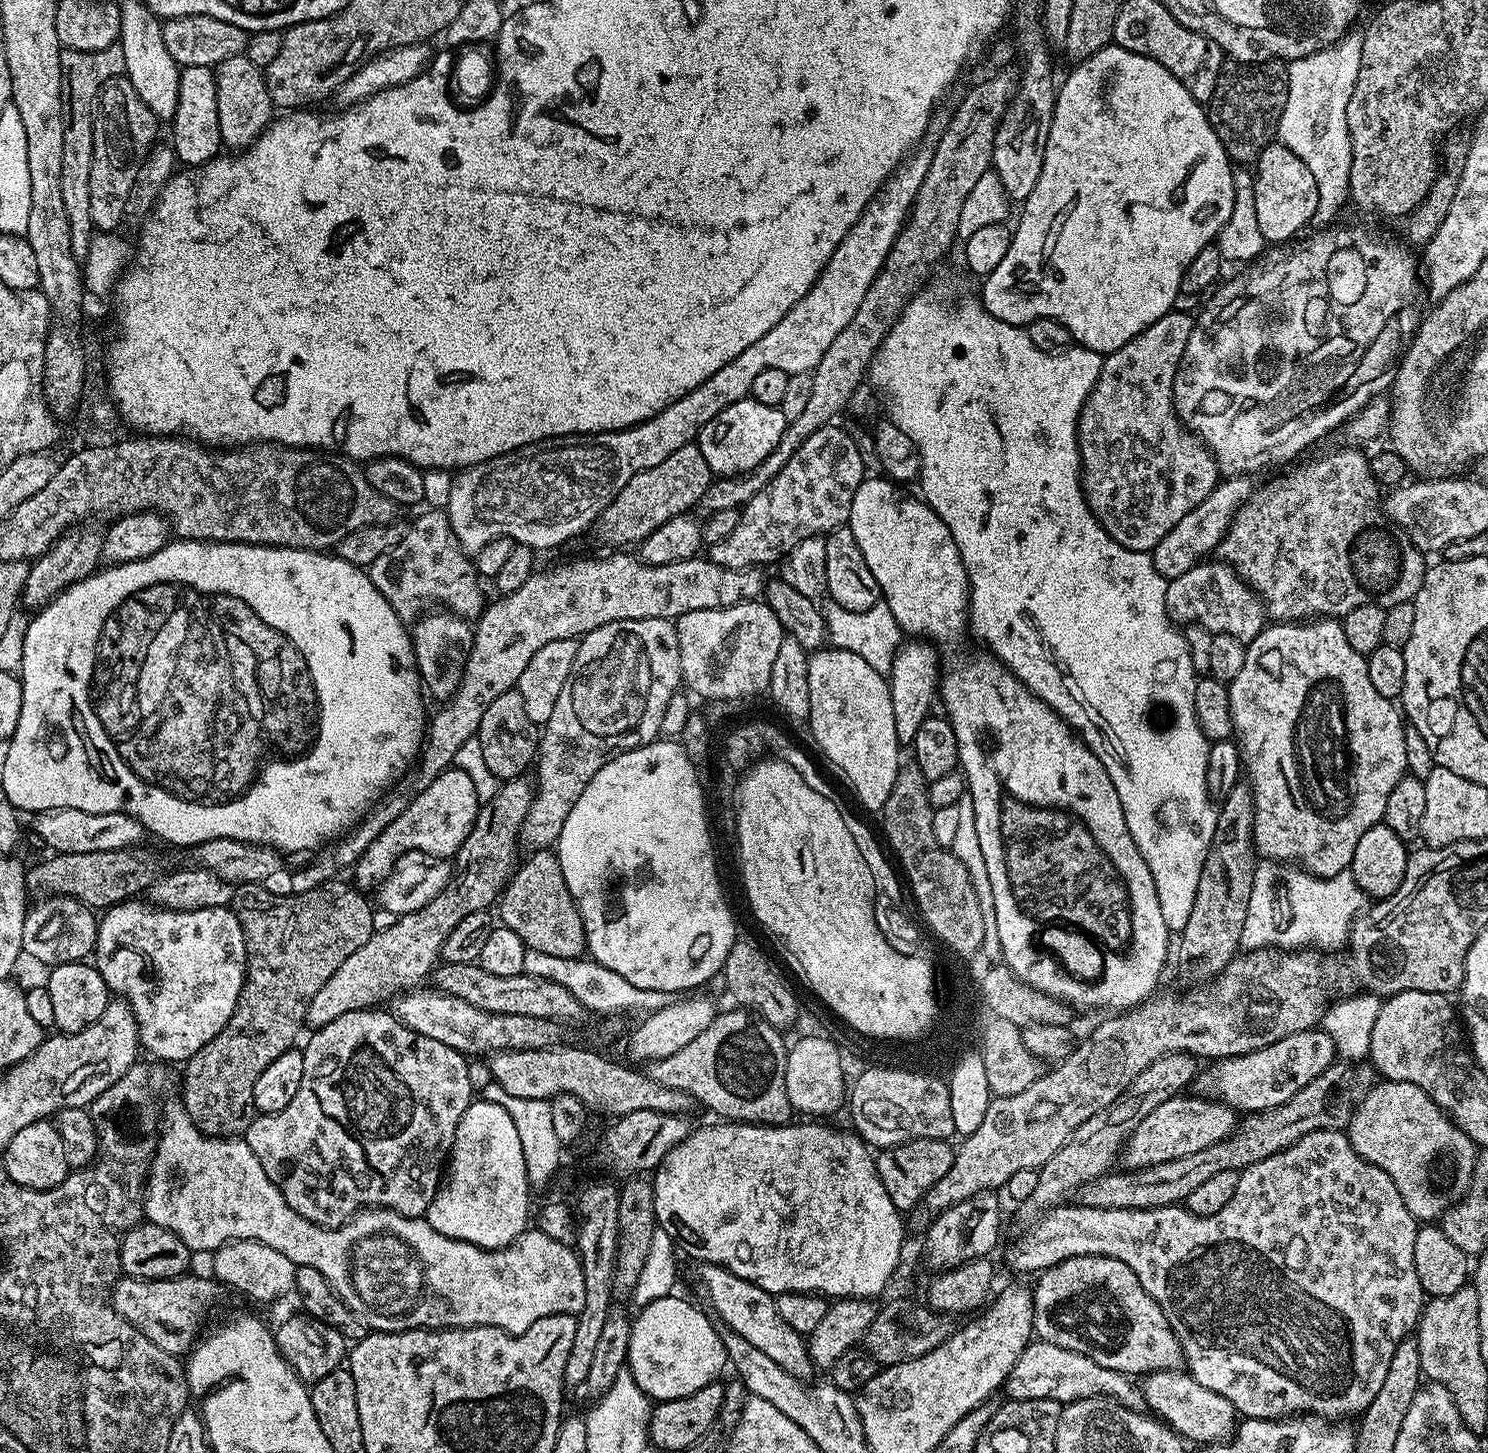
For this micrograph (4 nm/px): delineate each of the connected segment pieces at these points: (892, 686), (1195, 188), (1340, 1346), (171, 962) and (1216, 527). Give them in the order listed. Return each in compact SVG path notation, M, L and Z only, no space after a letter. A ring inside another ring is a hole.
M908 638L905 641L897 650L892 660L892 673L889 671L886 679L890 702L894 706L894 730L898 730L898 742L901 746L911 746L914 734L918 734L922 722L930 715L928 703L937 699L942 667L940 656L936 653L939 651L929 641L923 638Z
M1111 43L1107 48L1098 50L1088 60L1079 61L1076 68L1064 84L1059 85L1056 93L1056 105L1050 122L1050 134L1046 138L1046 154L1042 162L1042 174L1038 174L1038 186L1030 190L1030 198L1022 201L1024 208L1020 212L1020 221L1014 224L1010 250L1006 250L1006 258L998 262L997 268L989 276L983 277L984 308L1007 324L1026 326L1031 320L1038 318L1054 318L1070 330L1073 341L1081 348L1089 348L1101 354L1107 354L1126 346L1130 338L1134 338L1146 326L1158 322L1168 312L1177 307L1176 296L1181 295L1182 274L1186 274L1186 266L1194 262L1198 250L1213 243L1216 236L1226 226L1226 218L1230 218L1230 210L1234 210L1234 171L1233 161L1228 159L1228 152L1222 146L1218 134L1214 134L1214 126L1210 126L1205 105L1195 100L1154 58L1146 58L1142 54L1134 54L1130 50L1120 48Z
M1331 1128L1306 1134L1306 1138L1294 1142L1294 1146L1278 1154L1270 1154L1270 1158L1262 1158L1262 1162L1254 1162L1254 1166L1243 1169L1238 1178L1238 1190L1234 1190L1234 1198L1230 1198L1230 1202L1226 1202L1218 1214L1195 1216L1187 1207L1175 1204L1167 1204L1165 1208L1095 1208L1082 1206L1079 1202L1065 1202L1025 1227L1028 1229L1008 1248L1008 1264L1016 1272L1039 1274L1075 1256L1105 1256L1126 1262L1126 1266L1134 1270L1146 1294L1150 1294L1150 1298L1162 1306L1162 1314L1166 1314L1166 1322L1170 1322L1180 1343L1188 1375L1206 1386L1206 1390L1222 1394L1222 1398L1236 1407L1241 1417L1279 1420L1297 1414L1311 1414L1336 1422L1341 1418L1362 1414L1370 1402L1374 1402L1382 1382L1386 1382L1386 1369L1390 1367L1390 1358L1394 1358L1398 1342L1409 1339L1410 1333L1420 1323L1426 1294L1418 1282L1418 1270L1414 1270L1417 1227L1418 1221L1410 1214L1410 1210L1406 1210L1406 1202L1402 1202L1402 1194L1398 1194L1398 1186L1394 1186L1390 1174L1363 1160L1352 1149L1347 1135Z
M133 898L99 917L94 966L102 974L109 993L127 1000L134 1010L141 1049L160 1062L186 1062L230 1022L244 985L248 955L242 926L231 907L179 912Z
M1229 476L1221 479L1216 489L1201 504L1194 506L1194 510L1190 510L1190 514L1186 514L1186 518L1182 518L1182 522L1178 522L1178 526L1174 526L1174 530L1170 530L1170 534L1166 534L1162 542L1158 542L1158 546L1152 548L1150 555L1154 570L1158 570L1158 574L1162 574L1164 579L1169 581L1178 578L1178 574L1186 574L1186 570L1211 557L1208 555L1211 552L1213 555L1219 549L1232 519L1236 517L1236 511L1252 495L1254 485L1250 481L1248 476Z

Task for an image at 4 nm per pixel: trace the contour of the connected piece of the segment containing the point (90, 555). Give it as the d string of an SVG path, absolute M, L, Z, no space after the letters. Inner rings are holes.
M81 522L69 528L46 552L31 561L22 593L23 607L32 608L31 610L45 608L59 592L65 592L70 585L86 579L101 567L100 555L105 529L96 524L99 523Z

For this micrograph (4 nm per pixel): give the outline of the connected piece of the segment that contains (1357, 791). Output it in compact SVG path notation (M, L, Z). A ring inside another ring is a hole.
M1316 618L1311 622L1272 622L1255 636L1246 646L1246 662L1242 662L1242 670L1238 670L1238 678L1234 678L1228 684L1230 694L1230 714L1232 715L1232 726L1235 739L1238 741L1240 759L1246 769L1247 783L1252 785L1252 797L1254 798L1254 826L1252 827L1252 842L1256 846L1256 851L1261 857L1272 862L1295 862L1305 872L1313 872L1315 876L1333 876L1339 872L1347 872L1351 869L1354 849L1358 846L1362 834L1370 830L1370 826L1381 823L1384 819L1386 802L1390 799L1390 790L1398 786L1400 779L1408 772L1406 762L1406 741L1404 739L1405 721L1402 719L1402 712L1393 701L1382 698L1378 690L1370 682L1370 670L1368 661L1354 646L1350 646L1350 641L1344 633L1343 623L1336 618ZM1274 722L1292 722L1292 768L1296 768L1296 788L1300 788L1298 800L1304 800L1304 810L1302 804L1294 800L1294 790L1292 782L1286 780L1284 776L1278 776L1272 768L1272 756L1274 756ZM1270 788L1276 792L1276 808L1270 808Z

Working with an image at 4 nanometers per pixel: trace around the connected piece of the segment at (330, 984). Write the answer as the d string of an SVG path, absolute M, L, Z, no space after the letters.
M524 778L503 781L500 789L481 803L466 842L462 842L455 854L452 880L434 902L426 902L422 910L395 917L391 921L393 924L381 932L380 929L373 931L366 946L358 946L358 950L350 954L338 970L334 970L322 990L314 994L314 1002L310 1002L306 1021L309 1029L325 1028L334 1022L334 1018L342 1018L342 1014L383 1005L380 1004L383 1000L391 1001L399 994L423 985L437 967L440 950L446 938L450 938L450 930L454 930L466 914L483 912L497 903L514 871L520 828L534 795L533 785L526 781Z

